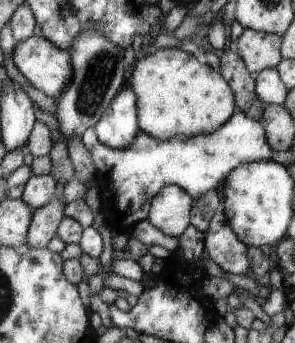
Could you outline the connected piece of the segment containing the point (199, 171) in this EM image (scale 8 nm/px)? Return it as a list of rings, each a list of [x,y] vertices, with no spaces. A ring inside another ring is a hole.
[[[240,111],[234,113],[233,117],[224,126],[209,134],[175,135],[167,140],[159,140],[146,132],[140,131],[140,134],[128,147],[118,149],[103,144],[97,138],[94,128],[90,128],[82,135],[81,142],[89,150],[98,173],[98,179],[101,181],[100,211],[113,229],[122,230],[126,233],[129,233],[139,221],[148,219],[152,199],[164,186],[175,185],[181,187],[196,200],[197,197],[206,193],[206,191],[210,191],[210,189],[218,191],[222,185],[224,187],[228,183],[230,175],[238,166],[253,161],[270,160],[273,152],[268,144],[264,125],[258,120],[250,119]]]

